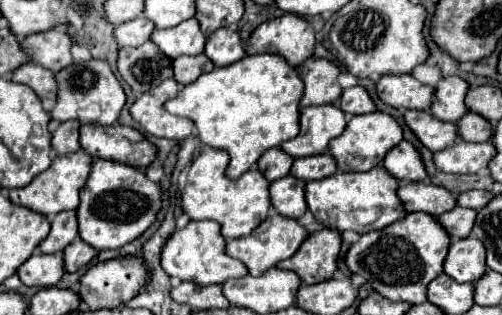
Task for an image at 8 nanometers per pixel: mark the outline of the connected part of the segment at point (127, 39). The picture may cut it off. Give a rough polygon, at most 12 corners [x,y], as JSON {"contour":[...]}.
{"contour":[[137,17],[117,25],[117,47],[141,47],[153,23]]}

